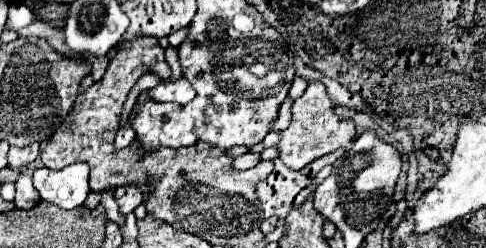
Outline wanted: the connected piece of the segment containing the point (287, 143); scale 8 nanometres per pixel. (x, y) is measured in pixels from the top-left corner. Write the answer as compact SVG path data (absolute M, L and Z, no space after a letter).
M309 83L305 93L293 101L291 113L293 113L291 123L287 129L281 131L281 139L277 143L277 149L279 149L279 159L293 171L303 169L307 163L343 147L355 139L353 121L337 117L333 113L333 103L329 101L329 97L325 93L323 83Z

